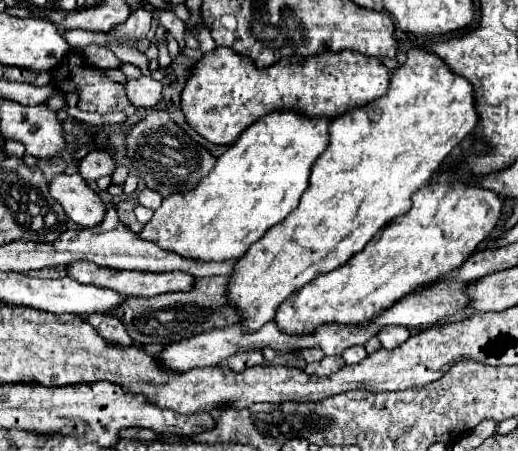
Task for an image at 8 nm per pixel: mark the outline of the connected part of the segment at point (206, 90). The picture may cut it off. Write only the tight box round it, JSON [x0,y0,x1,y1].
[182,48,390,144]

